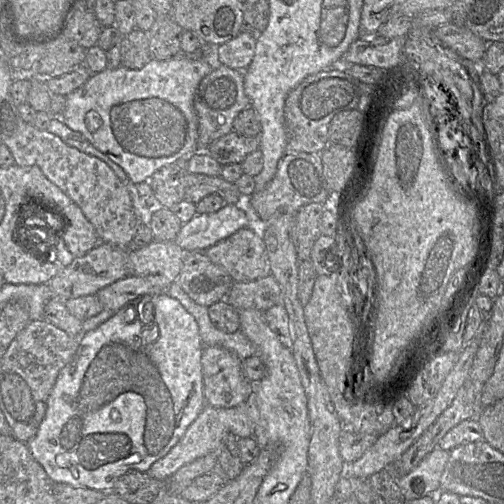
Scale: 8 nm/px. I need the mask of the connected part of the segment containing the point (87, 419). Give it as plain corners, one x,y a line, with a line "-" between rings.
166,292
154,296
144,296
127,304
96,329
80,335
76,353
72,360
60,370
51,390
47,400
46,413
37,434
27,443
31,454
53,483
65,483
73,487
89,488
101,492
110,492
116,480
131,471
146,473
156,461
166,456
180,441
188,427
206,406
201,363
203,350
204,344
195,318
178,300
170,297

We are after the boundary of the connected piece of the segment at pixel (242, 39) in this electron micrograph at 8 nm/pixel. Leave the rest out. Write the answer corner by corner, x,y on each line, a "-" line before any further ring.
240,32
236,37
218,47
219,63
244,71
251,63
258,34

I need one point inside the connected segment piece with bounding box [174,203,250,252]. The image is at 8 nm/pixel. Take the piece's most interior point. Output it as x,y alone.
203,231

